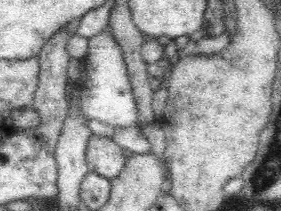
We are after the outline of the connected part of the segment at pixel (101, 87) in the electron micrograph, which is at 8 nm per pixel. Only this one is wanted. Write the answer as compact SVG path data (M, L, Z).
M104 29L104 31L101 31L99 34L96 34L96 36L89 38L88 49L85 57L86 71L84 72L84 77L86 79L82 82L83 90L81 90L80 95L78 96L78 107L80 108L80 111L88 117L88 120L100 120L101 122L104 122L105 124L108 124L109 126L112 126L115 129L127 128L127 126L133 126L133 124L138 123L136 100L134 94L132 93L131 83L129 82L129 75L127 75L127 67L125 67L125 61L123 60L123 51L121 51L121 47L119 47L119 44L115 41L113 33L109 31L109 29Z

